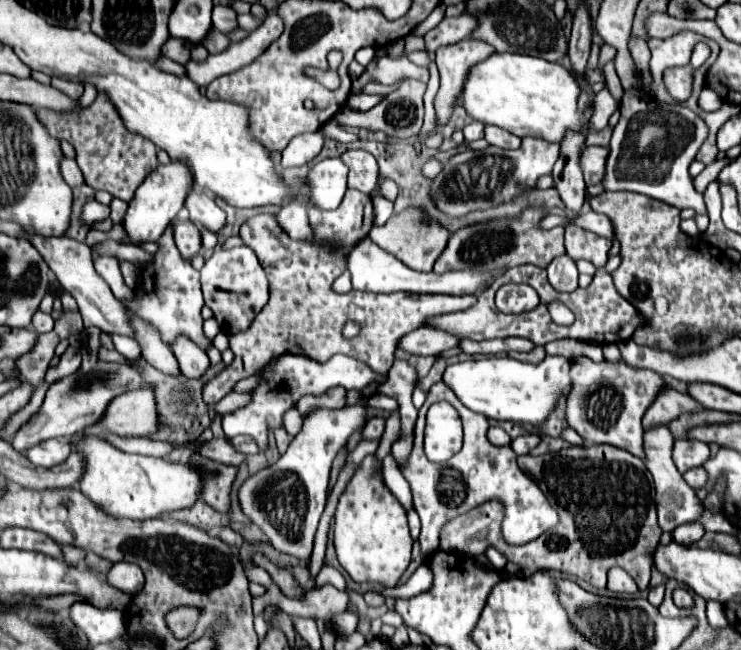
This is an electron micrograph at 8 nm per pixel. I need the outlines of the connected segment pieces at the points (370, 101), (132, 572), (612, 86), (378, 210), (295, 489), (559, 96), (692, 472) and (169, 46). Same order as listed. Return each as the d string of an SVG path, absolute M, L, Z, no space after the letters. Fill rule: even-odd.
M371 95L371 97L355 97L355 99L349 99L347 105L351 109L359 109L359 111L367 111L369 107L375 107L379 101L383 99L383 95Z
M119 561L111 567L111 571L107 573L109 585L117 587L119 591L125 591L129 595L137 593L143 587L143 571L139 567L135 567L133 563L125 563Z
M609 61L609 63L605 65L603 71L605 71L605 79L607 79L607 87L609 87L611 95L619 101L619 99L623 97L623 87L621 87L619 77L617 77L617 73L615 73L615 65L613 65L613 61Z
M373 195L373 207L375 207L375 225L385 225L387 219L393 215L393 203L383 199L381 195Z
M343 407L341 409L311 409L303 417L303 427L291 441L287 453L279 457L273 467L267 467L251 475L239 489L239 503L243 513L261 527L271 545L277 551L295 555L299 559L311 557L313 537L319 517L327 501L327 485L333 457L339 447L345 445L349 435L365 423L367 407Z
M493 53L489 59L469 69L469 77L465 79L465 89L461 93L461 105L471 119L497 125L517 137L541 137L561 143L565 129L587 131L593 107L579 113L579 91L581 89L573 73L563 69L559 63L517 53Z
M695 467L695 469L689 469L685 475L685 481L697 489L697 487L705 487L709 483L709 475L705 475L705 469L703 467Z
M173 37L165 43L163 53L165 53L169 59L173 59L173 61L177 61L177 63L181 63L181 65L185 65L185 63L191 59L191 49L189 49L189 45L187 45L185 41L173 39Z

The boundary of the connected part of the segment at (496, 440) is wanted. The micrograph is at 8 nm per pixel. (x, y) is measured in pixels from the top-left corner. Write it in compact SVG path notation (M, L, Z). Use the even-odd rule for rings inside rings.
M491 427L491 429L487 431L487 437L489 437L489 441L491 441L493 445L507 445L507 443L511 441L511 437L509 437L501 427Z

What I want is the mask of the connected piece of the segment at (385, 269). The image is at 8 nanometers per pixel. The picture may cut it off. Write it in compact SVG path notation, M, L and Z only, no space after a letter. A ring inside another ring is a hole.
M369 237L359 241L351 255L347 257L347 269L353 277L353 289L361 291L375 291L375 293L391 293L391 291L407 291L407 293L447 293L447 295L473 295L477 289L487 287L487 283L493 279L489 273L473 273L473 271L453 271L445 275L437 273L419 273L409 269L405 263L401 263L393 253L383 251L377 247Z

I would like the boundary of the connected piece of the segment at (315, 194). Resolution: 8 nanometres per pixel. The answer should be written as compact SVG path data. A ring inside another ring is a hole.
M323 159L317 163L303 183L311 185L309 205L317 205L319 209L335 209L339 207L345 191L347 191L347 173L343 159Z

